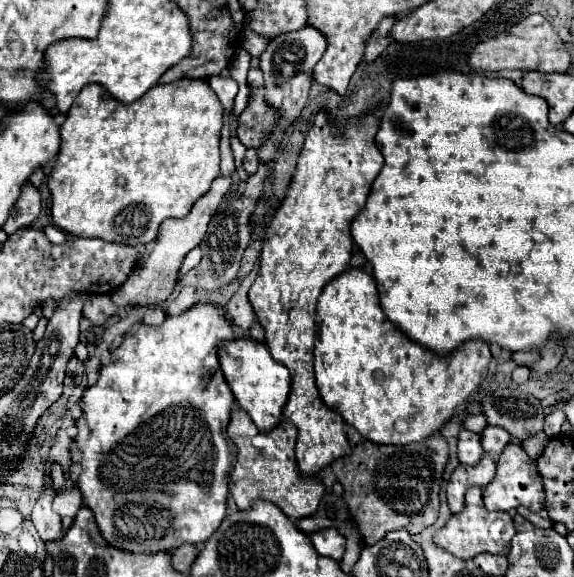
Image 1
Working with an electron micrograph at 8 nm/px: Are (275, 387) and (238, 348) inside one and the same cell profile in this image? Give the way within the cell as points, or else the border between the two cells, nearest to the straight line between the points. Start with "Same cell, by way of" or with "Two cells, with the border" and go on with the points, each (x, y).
Same cell, by way of (273, 389), (265, 381), (257, 374), (245, 345)

